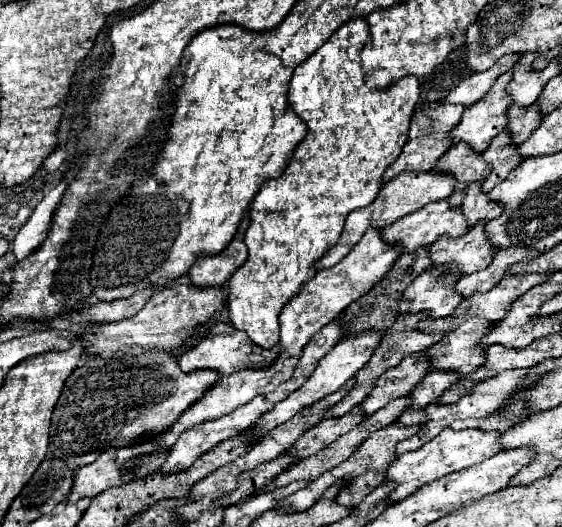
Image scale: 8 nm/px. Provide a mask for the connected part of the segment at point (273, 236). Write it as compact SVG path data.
M361 16L351 18L349 22L341 24L333 36L293 72L287 98L295 114L307 124L307 136L293 150L293 156L281 178L267 180L255 196L249 208L251 224L245 232L249 256L227 282L227 310L233 326L245 330L247 336L261 348L271 348L279 342L277 316L281 308L291 296L299 292L301 284L315 276L313 262L319 260L333 244L337 244L347 214L369 206L375 200L381 190L381 176L385 168L397 160L403 144L407 142L409 120L419 100L419 80L415 76L405 76L383 90L367 88L359 62L365 40L367 20Z

